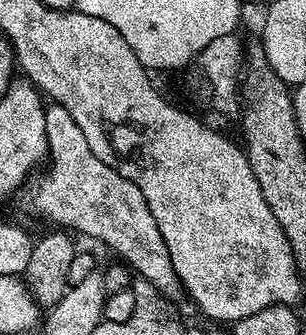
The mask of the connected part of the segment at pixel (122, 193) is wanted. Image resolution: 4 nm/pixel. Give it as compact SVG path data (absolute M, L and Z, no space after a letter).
M51 103L46 110L47 173L40 172L39 178L36 176L26 182L21 193L24 205L37 216L56 221L59 224L56 226L66 227L76 234L84 233L95 241L104 241L119 256L116 258L122 259L138 276L157 287L159 293L178 298L181 286L169 263L165 239L161 239L161 231L157 231L157 222L153 220L153 211L149 211L145 195L141 195L125 175L113 171L113 167L101 163L101 159L93 155L93 147L89 147L81 127L77 127L73 115L69 115L65 107Z

